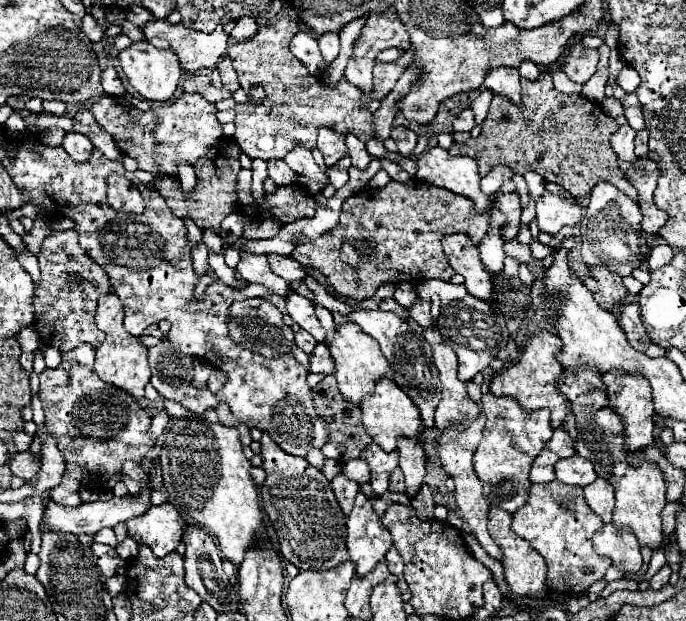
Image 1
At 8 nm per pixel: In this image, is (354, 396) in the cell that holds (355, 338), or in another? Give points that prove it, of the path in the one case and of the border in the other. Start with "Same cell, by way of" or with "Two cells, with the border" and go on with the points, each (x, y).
Same cell, by way of (352, 367)

